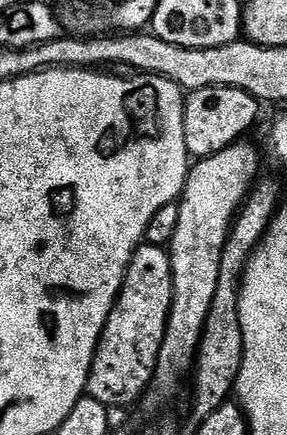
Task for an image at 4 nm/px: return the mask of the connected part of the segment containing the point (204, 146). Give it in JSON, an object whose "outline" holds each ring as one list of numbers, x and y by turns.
{"outline":[[208,87,185,95,183,133,194,160,206,159,238,142,253,127,262,104,251,93,230,87]]}

